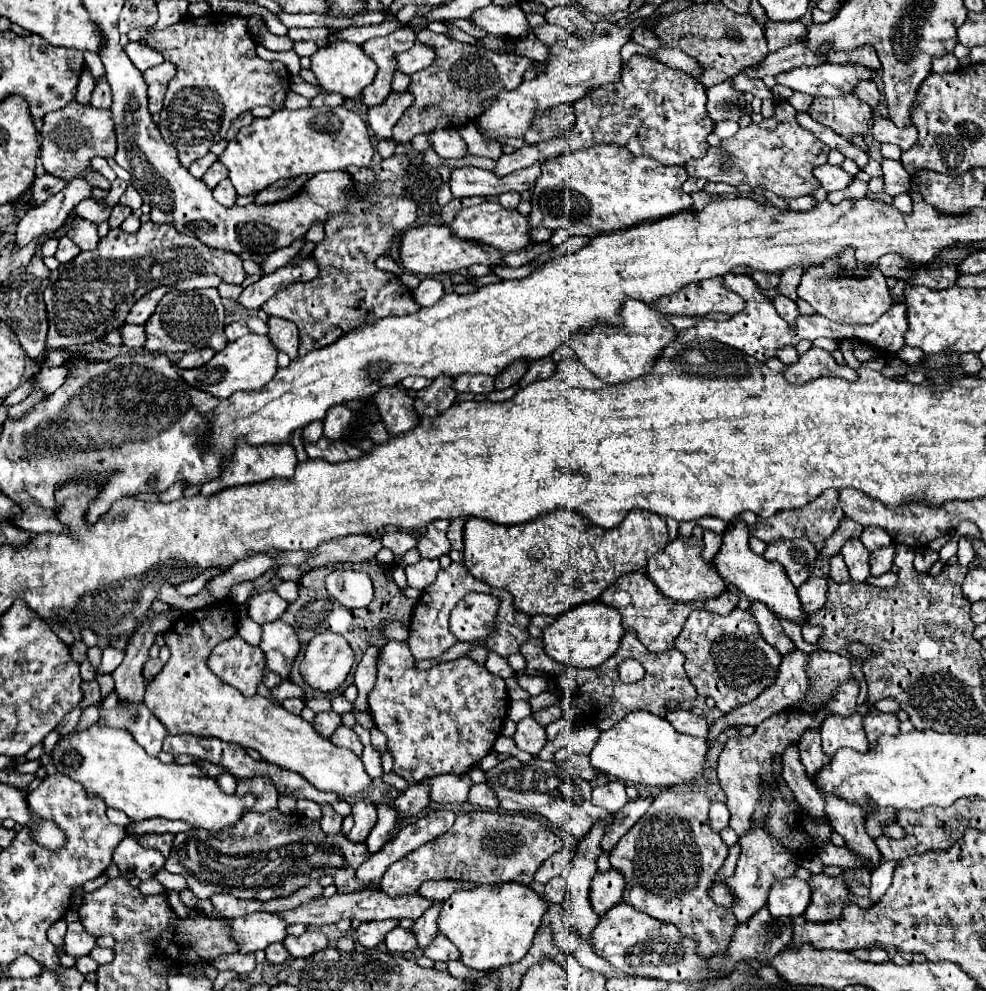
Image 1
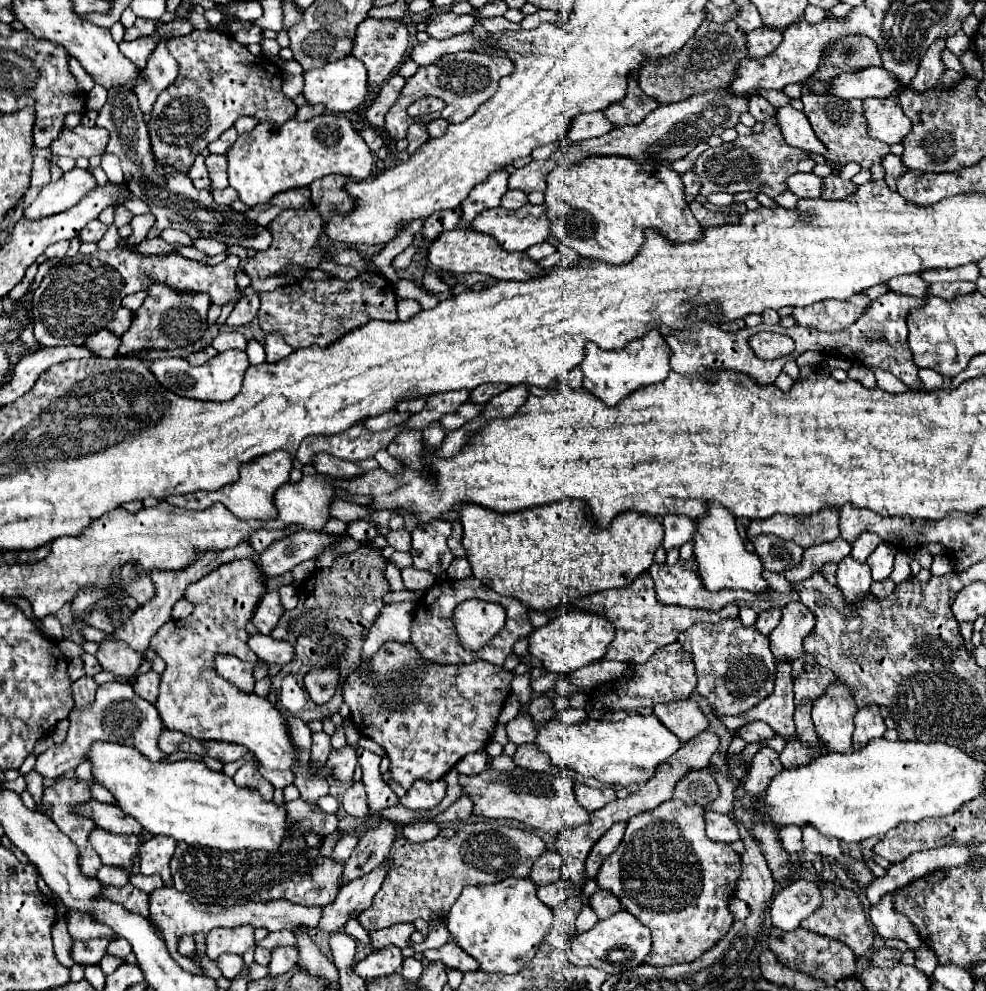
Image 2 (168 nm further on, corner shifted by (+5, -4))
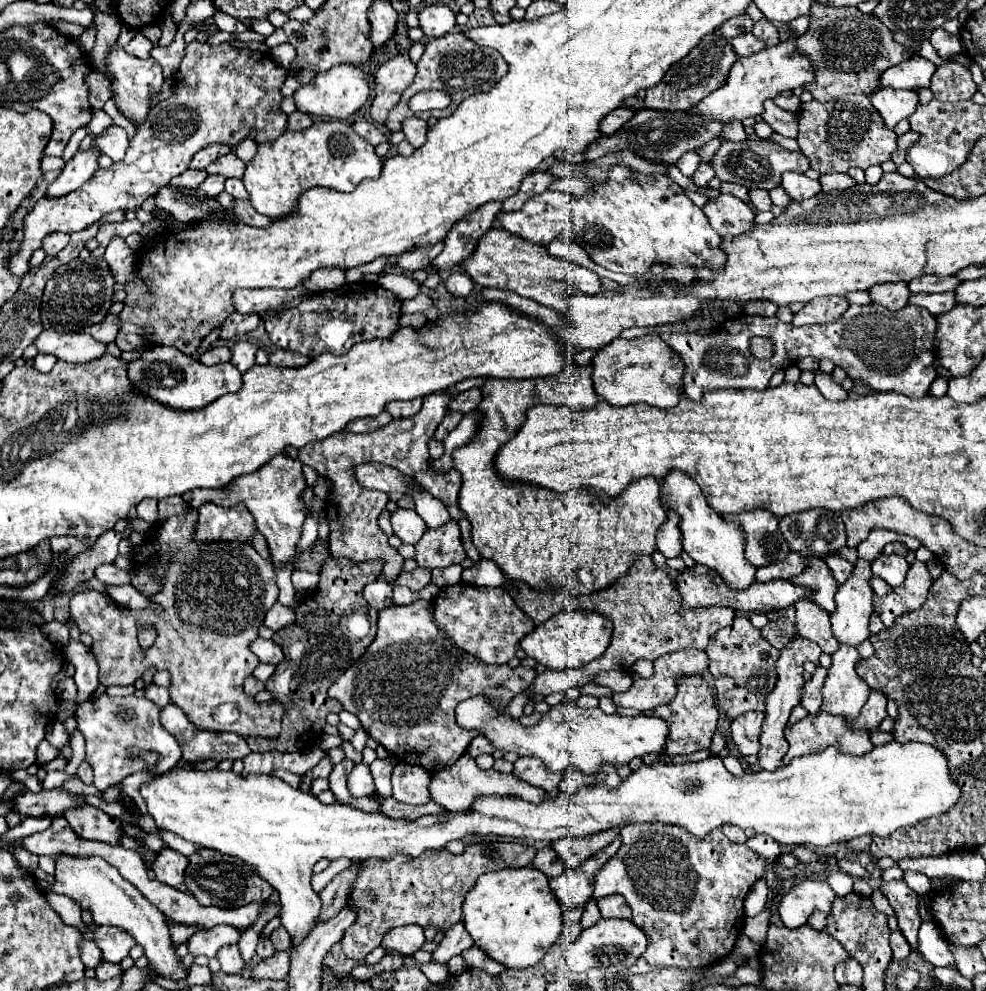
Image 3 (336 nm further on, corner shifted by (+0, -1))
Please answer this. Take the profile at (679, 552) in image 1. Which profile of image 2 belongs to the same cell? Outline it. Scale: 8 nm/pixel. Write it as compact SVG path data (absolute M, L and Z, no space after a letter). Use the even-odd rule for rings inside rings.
M678 560L678 564L668 566L668 564L652 564L652 568L648 570L648 574L652 576L654 584L656 584L656 598L660 604L674 604L674 606L688 606L688 608L704 608L704 610L714 610L718 612L720 608L724 608L726 604L736 604L736 602L754 602L756 596L750 592L742 592L742 590L722 590L722 592L710 592L704 588L698 572L696 572L696 564L692 560Z

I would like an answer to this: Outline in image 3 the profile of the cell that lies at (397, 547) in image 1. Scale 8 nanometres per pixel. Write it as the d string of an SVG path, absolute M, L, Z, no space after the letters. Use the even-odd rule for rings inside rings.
M397 509L391 515L391 525L393 525L395 535L403 543L411 543L411 545L415 545L427 529L425 521L413 509Z

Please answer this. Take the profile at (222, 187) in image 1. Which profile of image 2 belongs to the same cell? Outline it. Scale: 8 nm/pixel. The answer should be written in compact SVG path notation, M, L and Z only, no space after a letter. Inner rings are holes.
M224 188L224 190L212 190L214 202L216 204L232 204L234 200L238 200L238 192L234 192L234 188Z

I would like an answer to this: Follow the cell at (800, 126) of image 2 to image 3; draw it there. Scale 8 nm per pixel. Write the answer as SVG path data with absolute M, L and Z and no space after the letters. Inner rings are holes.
M767 101L765 113L761 117L773 127L775 133L789 137L789 139L797 139L797 135L799 135L799 113L783 111L773 101Z

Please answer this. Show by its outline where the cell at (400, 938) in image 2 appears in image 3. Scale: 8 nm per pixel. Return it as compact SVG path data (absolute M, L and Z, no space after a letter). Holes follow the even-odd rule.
M405 925L405 927L395 927L389 933L385 933L381 947L387 951L399 951L403 955L413 955L415 951L421 949L423 943L425 943L423 927Z

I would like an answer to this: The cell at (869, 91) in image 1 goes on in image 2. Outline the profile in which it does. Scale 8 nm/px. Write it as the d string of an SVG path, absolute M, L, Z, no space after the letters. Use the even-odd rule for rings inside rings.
M890 98L864 100L864 116L868 122L868 134L886 144L902 142L912 128L912 122L906 118L902 108Z

